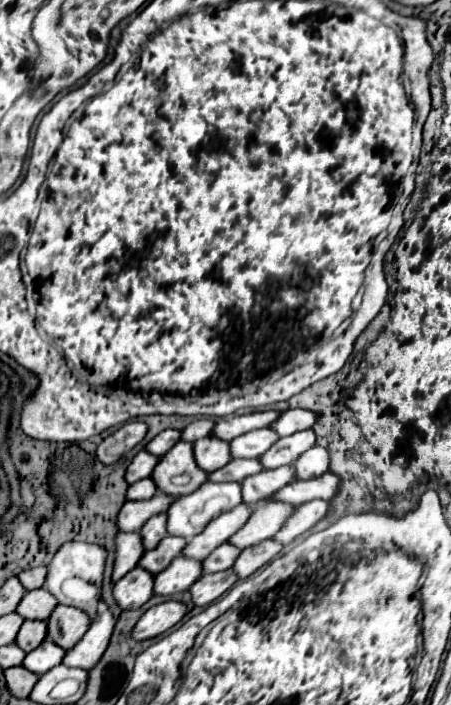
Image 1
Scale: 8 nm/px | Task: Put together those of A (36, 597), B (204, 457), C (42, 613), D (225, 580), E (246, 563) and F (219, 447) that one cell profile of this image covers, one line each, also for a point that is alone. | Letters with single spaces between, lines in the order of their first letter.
A C
B F
D
E

